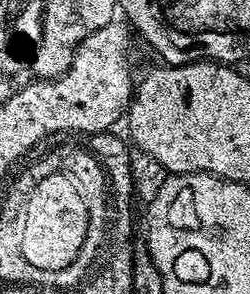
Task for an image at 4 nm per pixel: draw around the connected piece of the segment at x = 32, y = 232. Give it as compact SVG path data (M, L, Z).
M61 172L47 176L27 198L24 214L24 259L33 267L44 269L68 268L84 244L88 232L88 208L84 208L84 199L76 192L69 174Z

